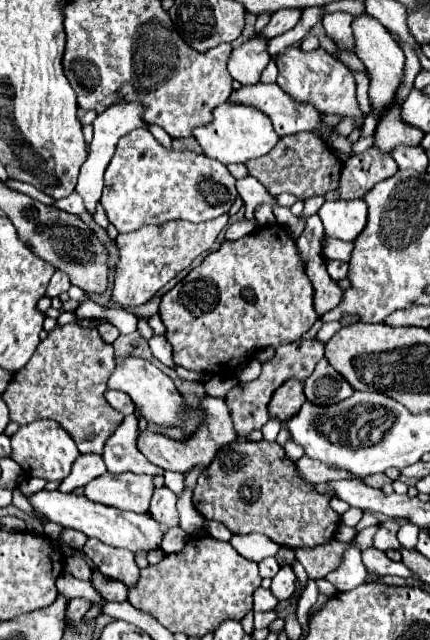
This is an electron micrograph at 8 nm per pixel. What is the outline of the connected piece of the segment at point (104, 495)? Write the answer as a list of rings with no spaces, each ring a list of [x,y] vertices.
[[[107,472],[85,486],[85,496],[99,504],[107,504],[119,510],[147,514],[153,490],[155,484],[151,476],[139,476],[131,472],[125,474]]]

